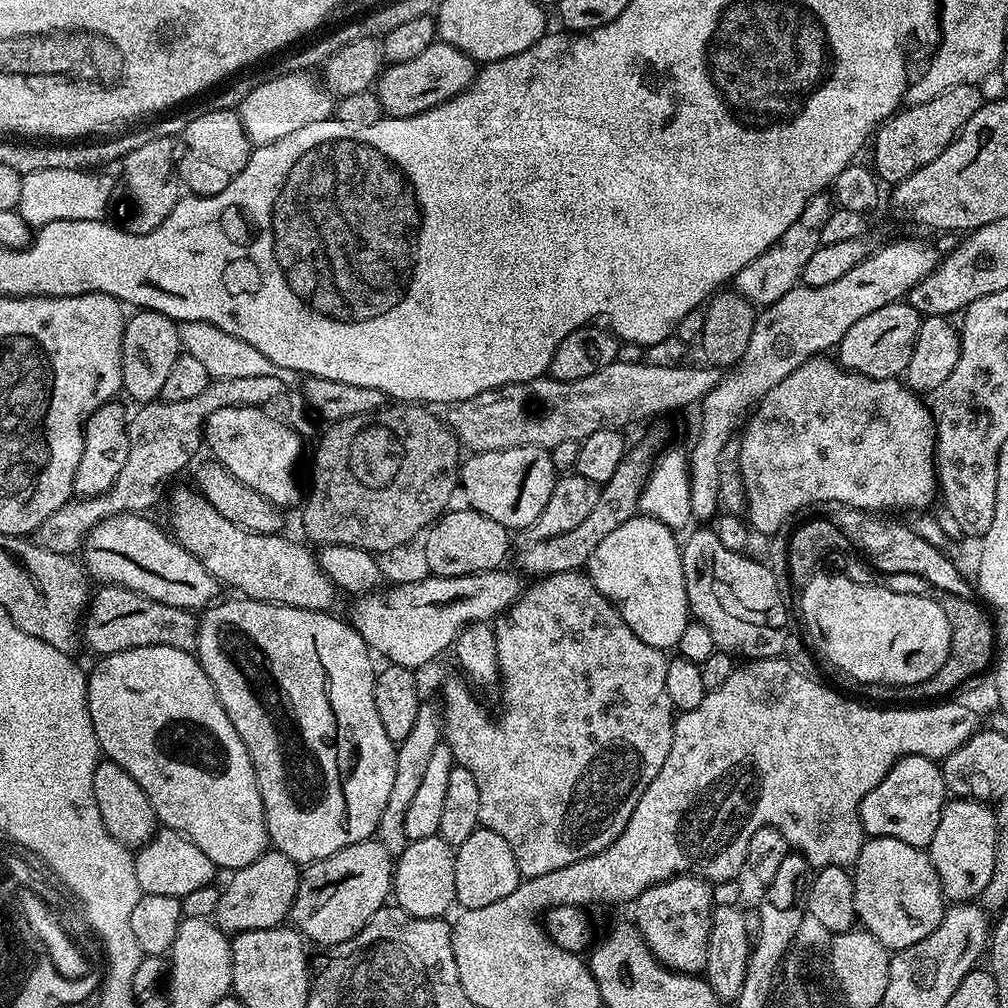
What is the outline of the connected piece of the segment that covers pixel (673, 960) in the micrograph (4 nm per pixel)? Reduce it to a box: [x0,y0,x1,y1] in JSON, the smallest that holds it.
[634,874,713,974]

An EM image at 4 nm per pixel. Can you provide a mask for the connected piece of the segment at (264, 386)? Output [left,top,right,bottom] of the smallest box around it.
[35,376,310,556]

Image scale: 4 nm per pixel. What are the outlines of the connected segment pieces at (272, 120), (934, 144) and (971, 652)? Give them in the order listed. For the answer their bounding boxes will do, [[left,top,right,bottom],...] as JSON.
[[239,70,333,145],[871,84,986,186],[863,590,998,706]]

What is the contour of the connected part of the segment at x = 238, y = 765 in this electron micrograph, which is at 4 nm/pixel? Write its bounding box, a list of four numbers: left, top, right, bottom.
[87,646,270,870]

